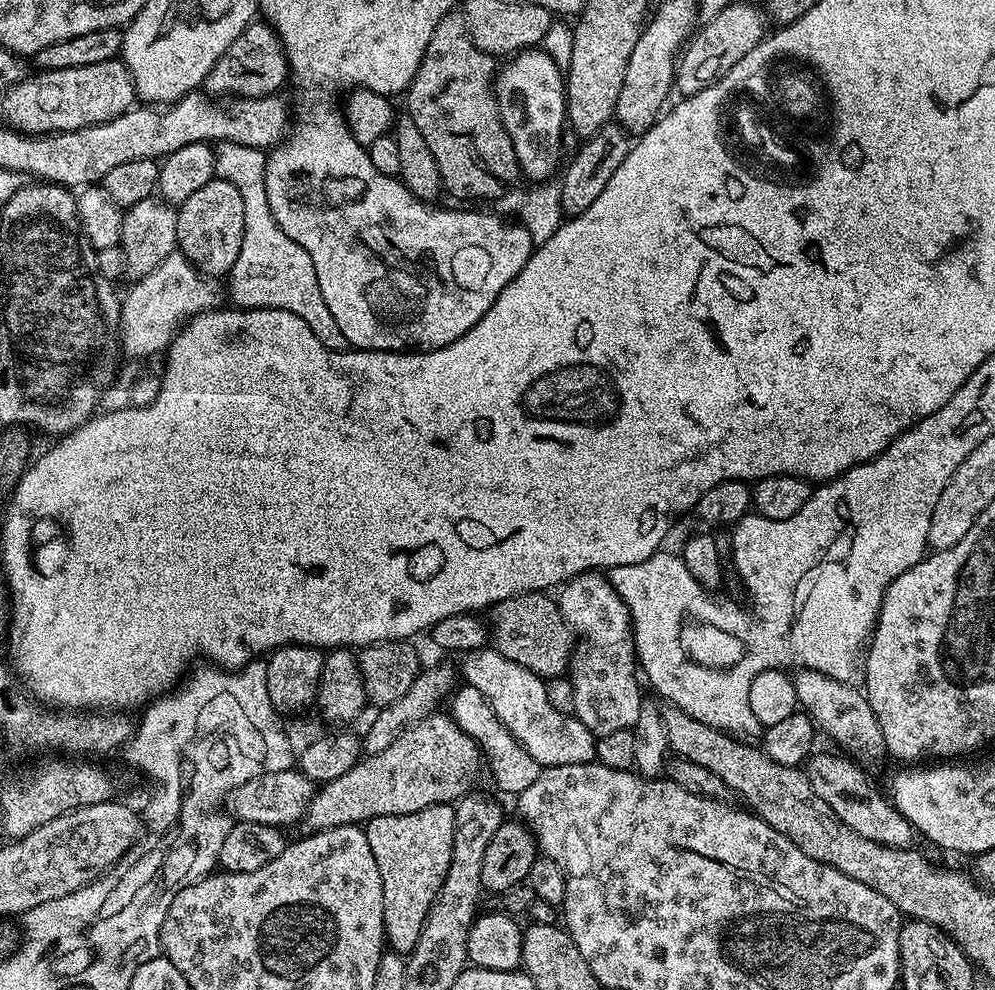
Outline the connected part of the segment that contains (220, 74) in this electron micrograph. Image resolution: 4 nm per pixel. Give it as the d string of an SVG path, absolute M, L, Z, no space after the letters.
M253 22L246 30L242 30L242 34L238 34L238 38L234 38L234 42L230 42L226 54L214 62L214 70L210 70L202 88L216 98L257 100L279 93L279 88L284 83L287 85L289 80L288 59L276 31L267 22Z

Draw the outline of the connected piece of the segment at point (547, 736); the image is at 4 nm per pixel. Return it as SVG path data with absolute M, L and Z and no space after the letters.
M494 650L469 652L463 657L462 676L467 684L484 695L484 700L500 719L500 724L530 754L541 769L571 764L591 764L596 760L597 737L574 715L564 716L546 699L546 686L530 670L502 658Z

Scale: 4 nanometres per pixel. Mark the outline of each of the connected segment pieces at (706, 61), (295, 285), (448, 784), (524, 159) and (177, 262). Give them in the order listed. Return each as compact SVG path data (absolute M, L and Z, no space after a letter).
M738 2L722 10L718 18L705 21L699 31L689 39L683 51L679 53L675 91L680 92L681 97L698 94L721 80L738 62L742 62L742 58L746 58L746 54L750 54L750 50L754 50L754 46L758 46L758 42L762 42L765 38L765 13L761 12L752 4Z
M229 140L217 143L214 151L216 176L230 182L230 186L238 186L238 194L242 194L242 206L246 210L242 250L238 250L238 262L234 262L230 273L231 303L242 308L290 310L290 314L298 314L298 318L314 330L314 338L318 338L322 346L332 352L349 351L348 340L342 330L338 330L338 322L334 314L330 314L326 298L322 298L318 274L314 270L314 262L310 262L310 254L306 254L306 250L298 246L298 242L294 242L294 238L290 238L278 222L274 222L274 214L270 214L270 201L266 199L267 155L261 149Z
M433 714L406 730L406 734L399 736L382 754L373 756L365 755L356 761L355 766L346 770L342 778L334 778L330 783L323 785L313 795L312 801L304 811L303 827L309 833L321 832L337 828L343 824L363 825L374 819L375 816L401 816L402 814L414 814L418 810L426 810L435 804L452 804L459 801L460 797L469 791L472 779L482 764L480 745L470 734L462 731L452 721L451 715Z
M539 47L517 52L505 64L508 65L499 69L494 85L496 105L514 142L521 173L532 182L551 181L561 167L560 138L566 133L565 73L556 59Z
M171 252L150 274L139 277L136 284L122 296L122 307L120 310L120 330L122 333L122 352L128 356L152 356L155 352L163 353L171 344L176 333L188 323L192 317L203 312L213 311L225 303L226 292L220 289L221 281L216 278L209 278L196 269L194 265L179 252Z

